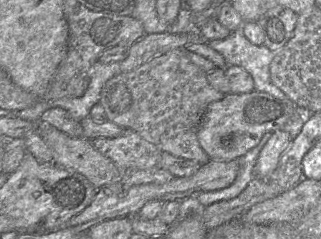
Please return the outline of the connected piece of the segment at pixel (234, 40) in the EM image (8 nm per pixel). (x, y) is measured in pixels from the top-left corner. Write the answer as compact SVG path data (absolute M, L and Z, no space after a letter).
M242 29L231 32L223 40L210 40L207 43L224 57L227 65L240 66L246 70L254 80L256 91L268 93L286 104L294 104L271 81L270 63L275 52L268 47L252 44Z

